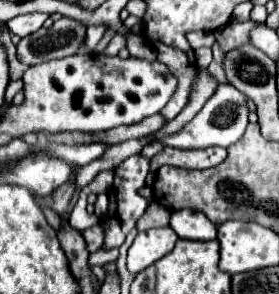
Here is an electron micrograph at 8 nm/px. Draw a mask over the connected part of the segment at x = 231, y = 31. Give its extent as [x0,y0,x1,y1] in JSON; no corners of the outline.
[214,20,255,53]

